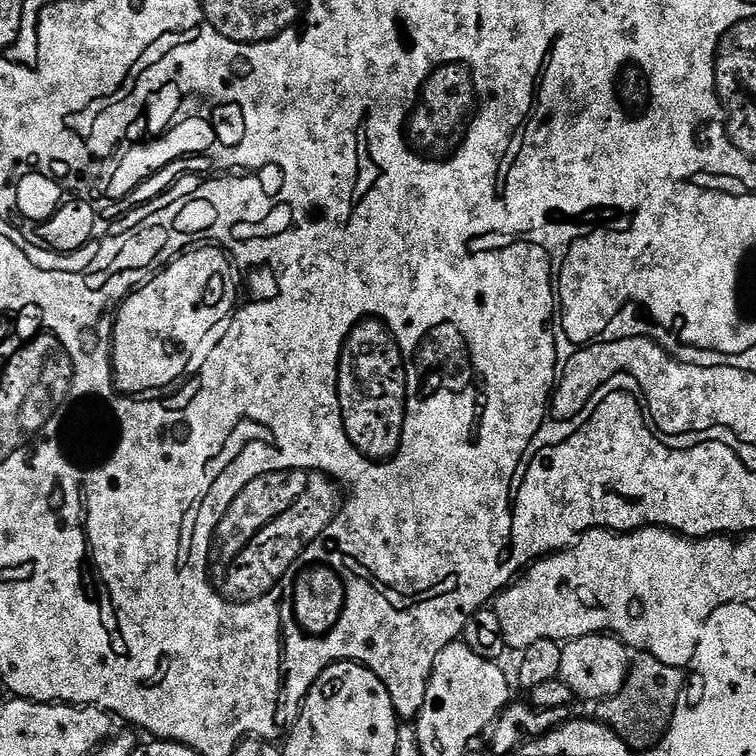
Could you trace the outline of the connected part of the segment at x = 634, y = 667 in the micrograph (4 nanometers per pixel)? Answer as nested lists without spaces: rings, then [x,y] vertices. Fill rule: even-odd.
[[[633,655],[628,666],[628,677],[618,690],[618,694],[607,696],[605,700],[595,705],[595,719],[608,725],[612,731],[617,732],[631,748],[634,745],[649,744],[667,724],[671,715],[672,704],[675,703],[676,691],[679,691],[679,677],[676,672],[658,664],[656,660]]]

